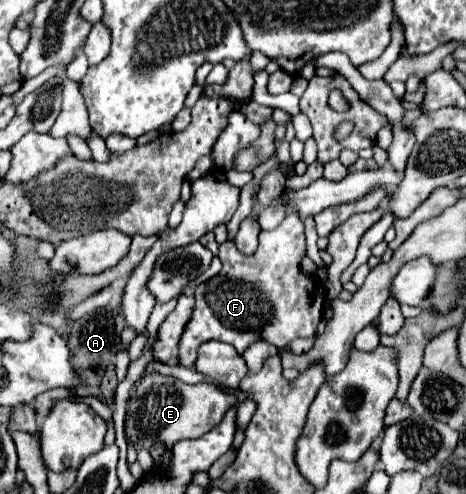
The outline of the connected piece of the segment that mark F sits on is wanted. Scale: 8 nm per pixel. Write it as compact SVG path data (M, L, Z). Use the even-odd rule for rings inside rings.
M288 214L282 220L282 224L276 226L274 230L262 230L260 246L258 246L256 254L252 254L252 256L242 254L228 240L224 244L220 244L218 258L222 260L222 270L218 276L196 286L194 312L180 338L180 366L192 368L196 362L196 356L198 356L198 346L208 340L220 340L220 342L232 344L240 354L244 354L248 344L252 344L258 338L264 338L264 340L272 342L274 346L282 348L288 342L292 342L294 338L314 336L318 322L322 320L326 294L322 298L322 286L320 286L318 278L310 278L300 272L300 260L304 258L304 254L306 254L304 222L294 214Z

